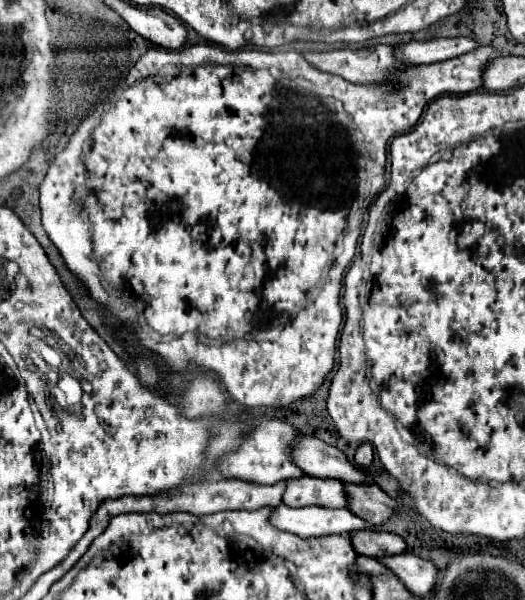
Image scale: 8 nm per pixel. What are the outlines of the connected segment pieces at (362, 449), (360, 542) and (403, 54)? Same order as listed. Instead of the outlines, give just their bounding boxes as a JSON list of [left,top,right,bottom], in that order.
[[355,443,373,469],[351,531,407,559],[397,37,479,65]]

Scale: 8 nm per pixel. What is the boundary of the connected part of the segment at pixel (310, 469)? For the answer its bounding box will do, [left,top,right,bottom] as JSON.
[295,435,373,485]

